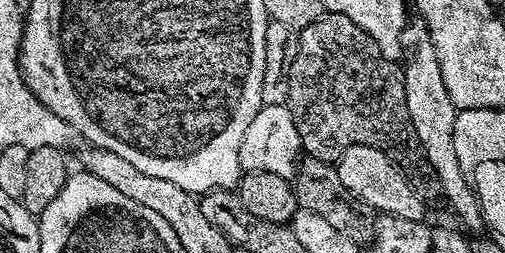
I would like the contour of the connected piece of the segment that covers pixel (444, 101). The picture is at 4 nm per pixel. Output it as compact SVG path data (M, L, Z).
M406 23L403 41L407 49L407 59L403 64L407 114L411 114L411 126L415 126L415 134L419 134L419 142L423 146L427 162L431 162L435 174L439 174L439 186L444 203L447 202L453 207L454 214L461 219L462 229L470 233L482 231L485 228L485 219L481 213L481 203L477 200L477 193L474 192L472 184L463 174L463 166L459 166L459 157L455 154L455 118L459 110L451 102L447 86L443 86L443 70L439 70L435 46L431 42L429 31L424 23L416 23Z

